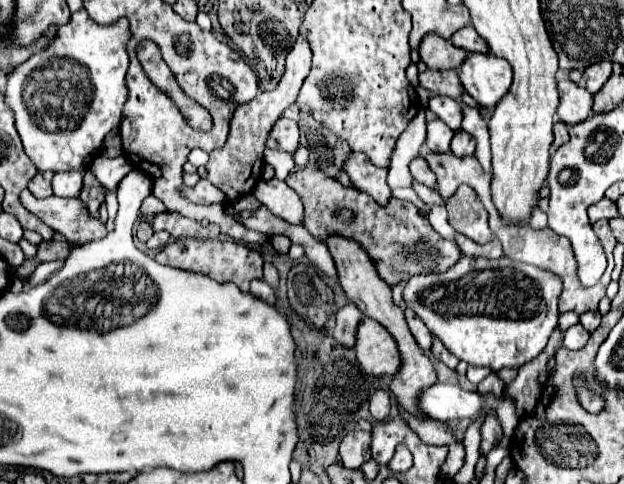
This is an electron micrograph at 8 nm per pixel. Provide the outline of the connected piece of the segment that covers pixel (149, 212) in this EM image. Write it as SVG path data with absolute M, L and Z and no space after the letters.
M153 194L146 197L140 207L140 212L146 217L146 222L152 225L152 221L156 214L166 212L165 205Z

